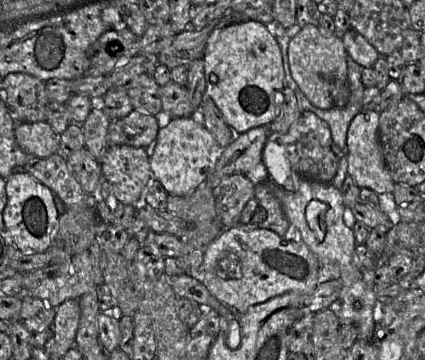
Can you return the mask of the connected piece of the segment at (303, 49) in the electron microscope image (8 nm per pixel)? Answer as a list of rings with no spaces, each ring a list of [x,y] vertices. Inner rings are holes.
[[[306,25],[292,38],[288,45],[291,75],[306,98],[317,108],[333,107],[331,83],[347,81],[347,52],[341,36],[323,33],[318,26]]]

